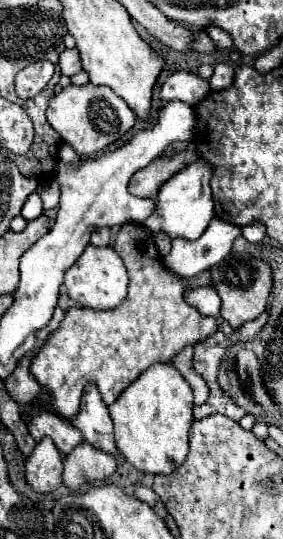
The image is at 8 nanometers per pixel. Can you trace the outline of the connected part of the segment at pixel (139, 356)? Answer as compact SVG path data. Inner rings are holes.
M124 224L118 232L114 250L124 260L130 276L126 300L112 310L70 308L60 328L52 332L40 352L32 358L30 374L50 394L48 404L40 406L72 420L80 410L84 386L94 382L102 400L110 406L148 366L170 362L184 346L194 346L218 330L216 318L202 316L184 302L184 290L190 286L210 286L210 274L184 280L162 264L158 248L146 228Z

